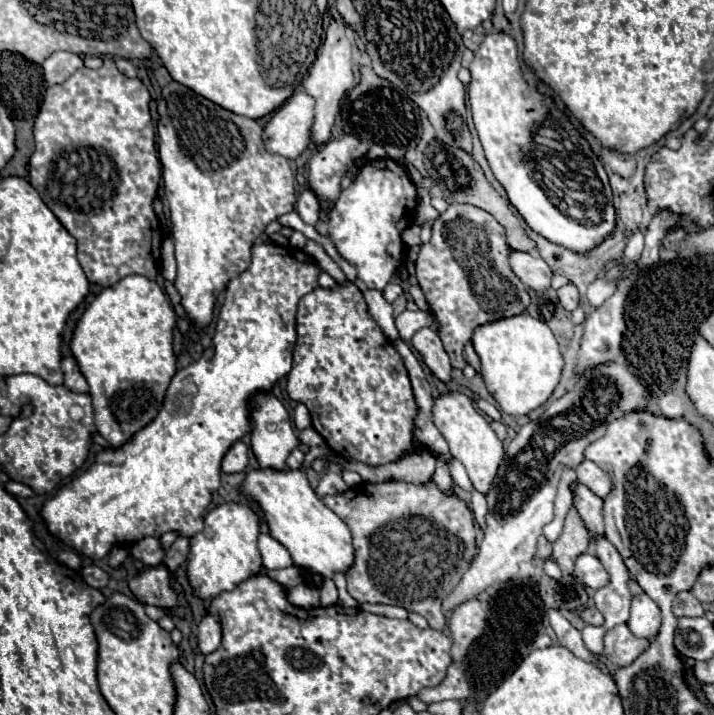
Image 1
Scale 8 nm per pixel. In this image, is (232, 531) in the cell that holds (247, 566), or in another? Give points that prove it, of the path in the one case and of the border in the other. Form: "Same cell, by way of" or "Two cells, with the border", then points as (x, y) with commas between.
Same cell, by way of (235, 549)

